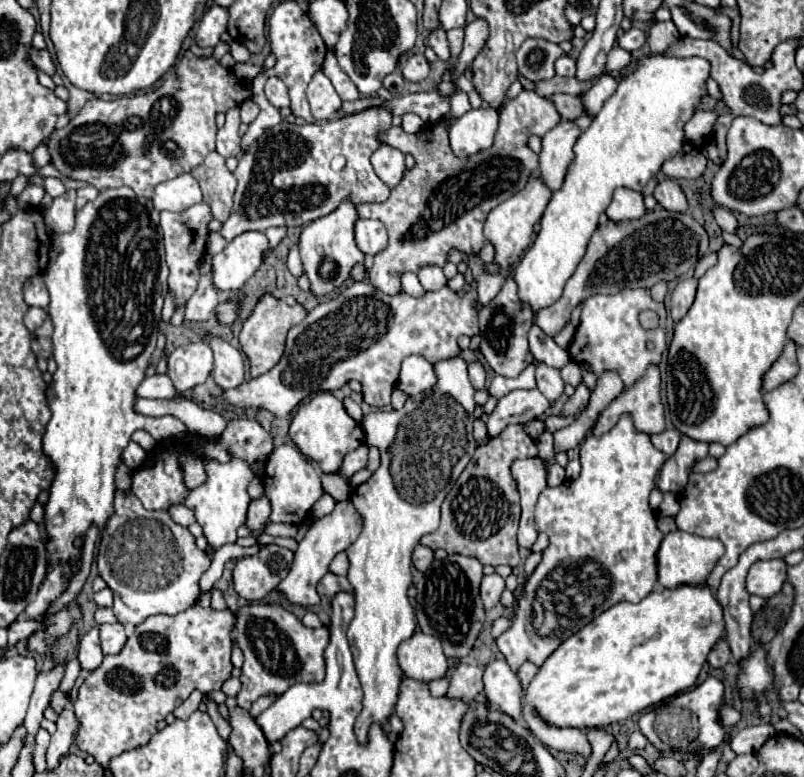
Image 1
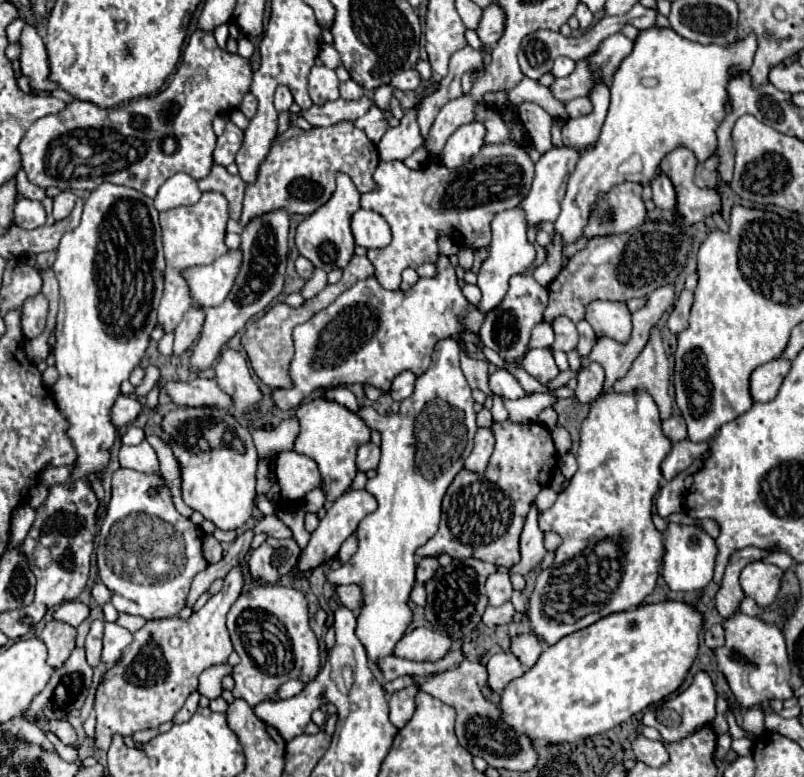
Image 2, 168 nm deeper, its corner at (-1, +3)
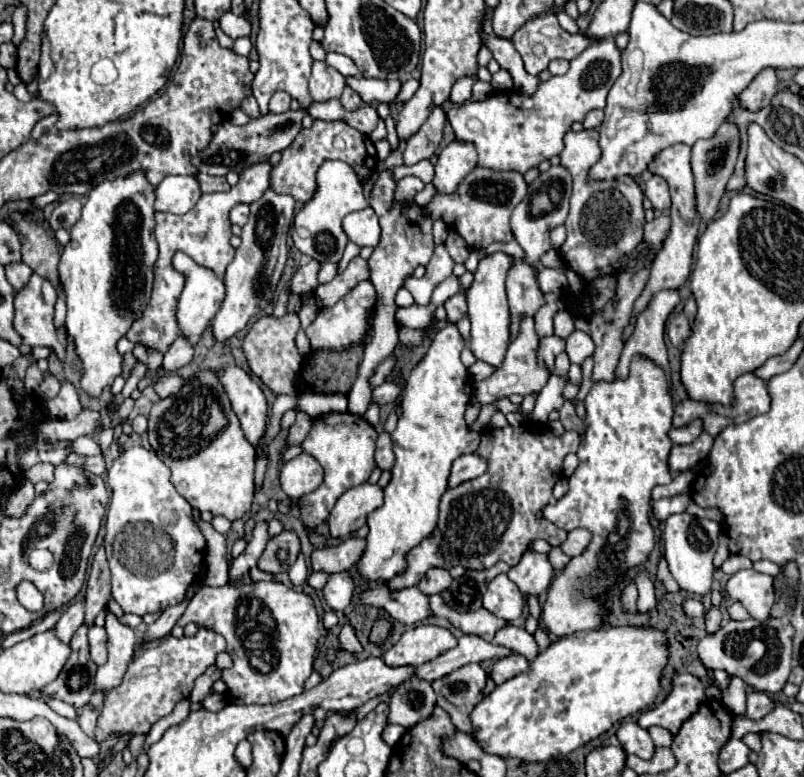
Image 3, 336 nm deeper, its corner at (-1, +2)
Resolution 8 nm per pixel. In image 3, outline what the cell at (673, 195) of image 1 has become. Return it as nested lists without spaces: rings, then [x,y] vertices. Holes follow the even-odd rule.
[[[654,175],[646,181],[646,189],[644,189],[644,195],[652,201],[652,207],[656,211],[666,211],[670,207],[670,193],[668,193],[668,183]]]

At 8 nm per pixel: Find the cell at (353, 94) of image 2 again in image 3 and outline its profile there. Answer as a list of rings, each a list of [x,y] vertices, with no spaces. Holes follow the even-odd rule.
[[[348,85],[344,87],[344,93],[342,93],[340,101],[342,101],[342,105],[344,105],[348,111],[350,111],[350,109],[356,109],[356,107],[360,107],[360,105],[362,105],[360,95],[358,95],[354,89],[350,89]]]

